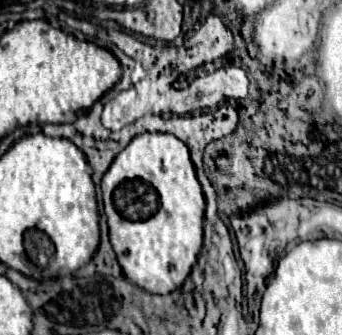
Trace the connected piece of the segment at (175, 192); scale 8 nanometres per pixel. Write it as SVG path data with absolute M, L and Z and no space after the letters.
M139 134L101 180L109 238L123 274L153 294L171 294L189 276L203 248L205 196L187 146L173 134Z

